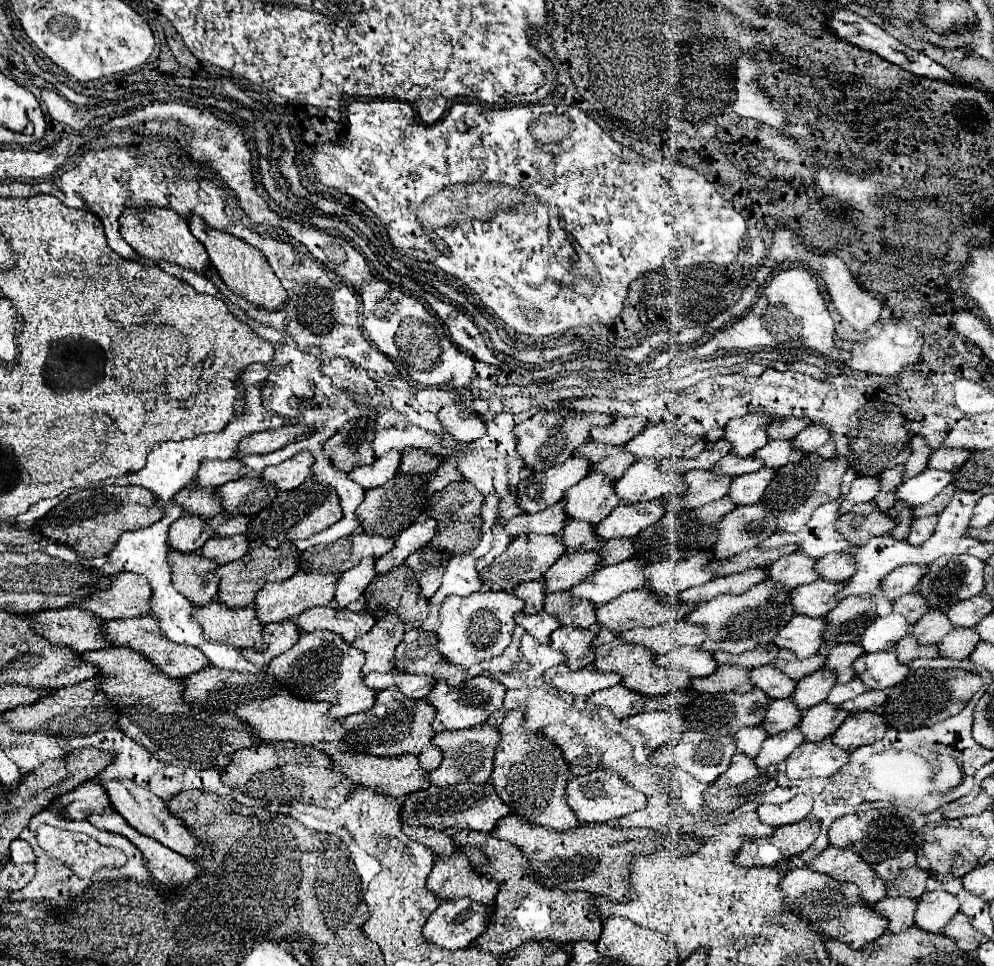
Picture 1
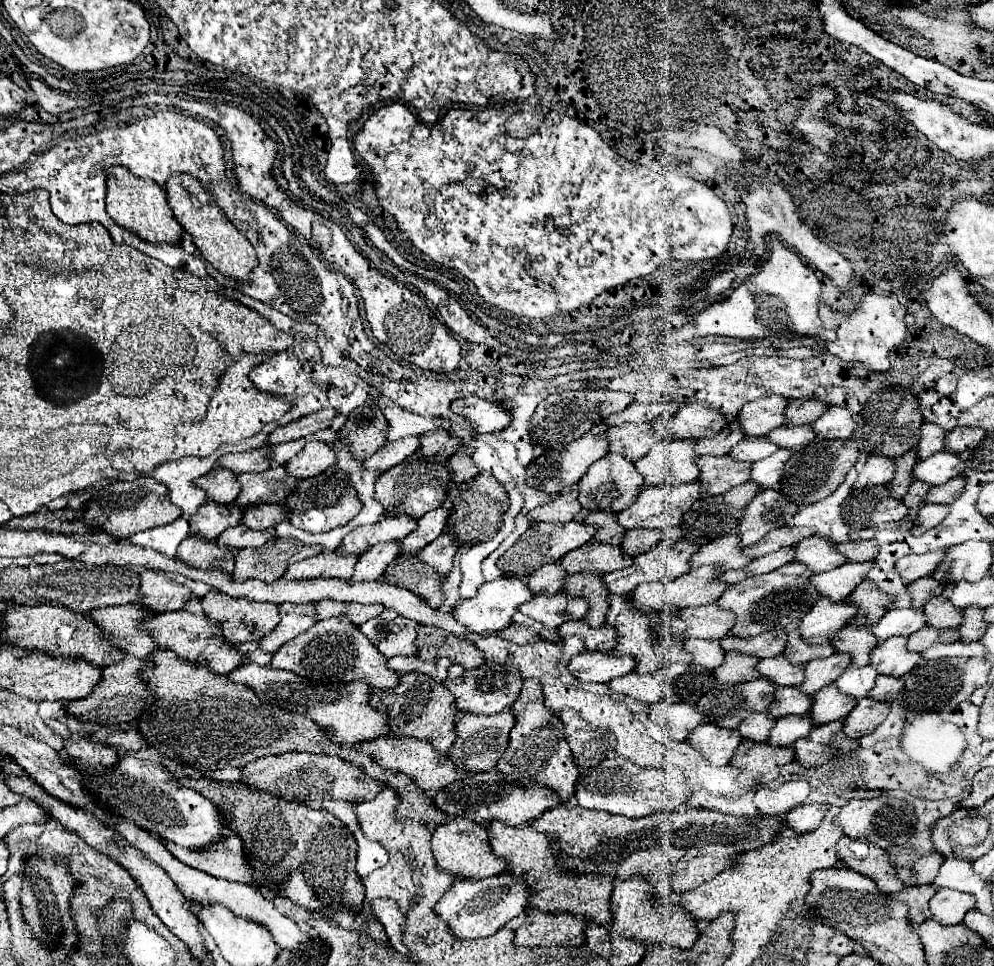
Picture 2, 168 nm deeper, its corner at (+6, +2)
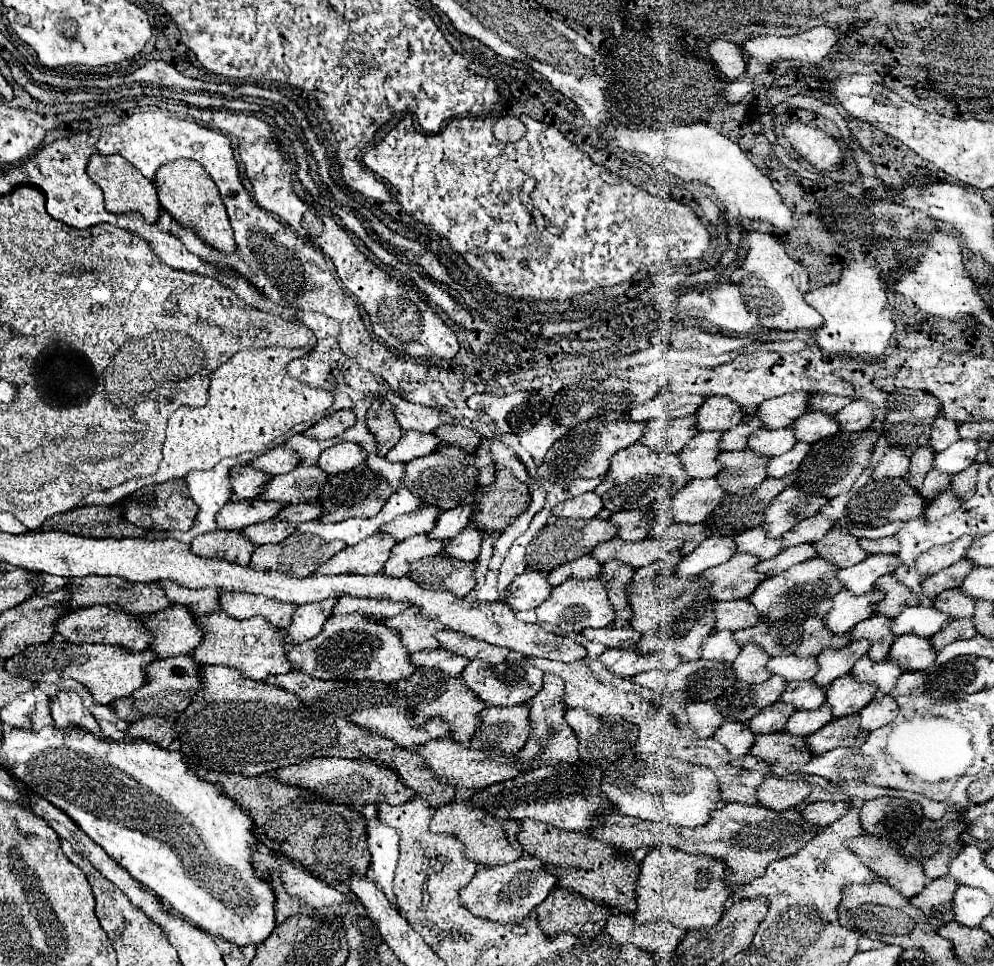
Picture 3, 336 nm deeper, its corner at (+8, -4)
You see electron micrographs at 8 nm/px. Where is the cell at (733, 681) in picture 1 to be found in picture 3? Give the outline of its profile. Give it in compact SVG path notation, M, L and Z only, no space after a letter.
M748 644L740 650L740 656L732 662L732 670L736 672L738 680L750 682L750 684L760 684L766 682L772 674L766 670L768 654L754 644Z

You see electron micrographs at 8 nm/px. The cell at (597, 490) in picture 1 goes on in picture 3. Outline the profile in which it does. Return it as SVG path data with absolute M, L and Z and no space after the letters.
M632 444L612 456L608 472L594 490L604 500L604 508L608 512L644 510L650 506L652 500L664 500L674 496L680 488L688 484L688 480L690 478L682 472L682 464L678 462L676 454L654 454L646 446Z

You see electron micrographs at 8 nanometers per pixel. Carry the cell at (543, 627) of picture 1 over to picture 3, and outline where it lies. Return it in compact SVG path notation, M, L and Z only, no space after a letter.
M594 578L582 580L582 582L566 580L564 584L556 586L552 590L552 596L536 608L536 614L538 614L538 622L546 622L546 624L562 630L564 634L580 632L582 628L604 628L614 620L614 610L608 602L606 588L600 580L594 580Z

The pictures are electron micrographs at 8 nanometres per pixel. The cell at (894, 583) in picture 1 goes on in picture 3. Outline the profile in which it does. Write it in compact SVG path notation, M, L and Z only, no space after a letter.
M962 536L960 540L950 542L946 546L934 546L934 548L930 548L928 552L924 552L922 556L916 558L916 562L914 562L916 570L922 576L930 576L930 574L940 572L942 568L948 568L950 564L958 562L960 558L964 558L968 546L972 544L972 538L974 536Z

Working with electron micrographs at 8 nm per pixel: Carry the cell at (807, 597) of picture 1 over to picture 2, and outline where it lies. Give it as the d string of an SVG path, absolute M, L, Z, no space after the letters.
M846 562L834 570L814 574L810 578L810 584L818 588L820 596L834 598L834 602L842 602L866 578L870 568L872 562Z

